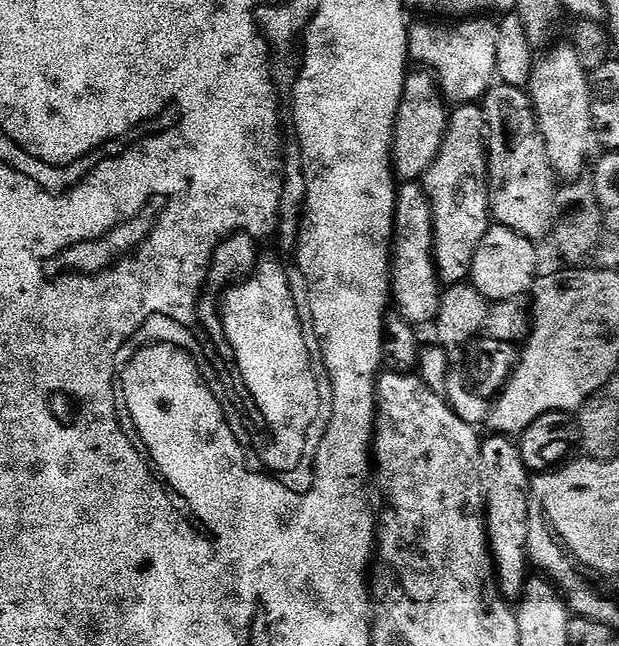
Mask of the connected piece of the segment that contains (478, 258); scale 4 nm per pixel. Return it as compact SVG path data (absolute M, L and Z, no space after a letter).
M493 223L486 230L478 250L474 250L470 283L490 302L498 300L519 300L531 293L532 285L538 279L536 272L536 248L533 241L506 226Z

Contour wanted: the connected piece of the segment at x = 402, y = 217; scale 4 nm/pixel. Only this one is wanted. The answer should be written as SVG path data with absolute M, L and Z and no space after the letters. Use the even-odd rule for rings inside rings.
M404 182L396 189L396 218L399 228L395 231L390 260L390 290L397 315L412 327L433 323L440 305L441 287L436 270L432 211L424 199L424 189L419 183Z

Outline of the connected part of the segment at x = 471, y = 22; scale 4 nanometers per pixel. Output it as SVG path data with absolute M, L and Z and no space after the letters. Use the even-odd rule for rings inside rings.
M460 18L455 22L436 22L440 24L412 24L408 30L408 55L413 61L416 60L417 65L423 66L427 71L431 72L436 78L436 87L439 88L441 96L449 105L459 106L462 104L470 104L479 101L484 93L492 87L494 77L496 76L496 24L493 21L488 21L488 18Z

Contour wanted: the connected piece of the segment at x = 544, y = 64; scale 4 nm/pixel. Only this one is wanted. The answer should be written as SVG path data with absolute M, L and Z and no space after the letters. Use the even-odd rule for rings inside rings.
M571 43L559 44L549 47L541 55L545 56L533 63L526 91L532 97L532 108L536 112L553 173L560 178L576 178L583 173L580 171L588 160L588 143L591 145L594 140L590 114L592 85L589 73L582 62L578 62L578 54Z

